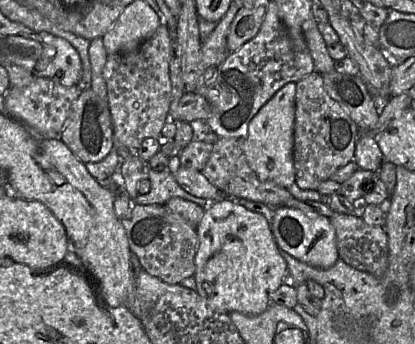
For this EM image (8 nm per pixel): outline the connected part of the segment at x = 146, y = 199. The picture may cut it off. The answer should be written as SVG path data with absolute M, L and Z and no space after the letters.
M148 166L146 173L148 174L148 177L144 179L150 181L151 188L148 193L137 195L133 200L136 205L164 205L173 197L180 197L194 202L200 205L204 210L208 209L213 203L213 201L209 199L193 196L183 190L169 170L156 172Z

